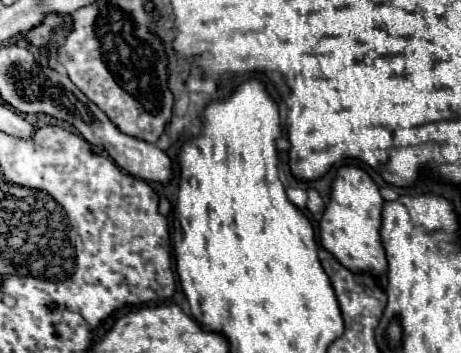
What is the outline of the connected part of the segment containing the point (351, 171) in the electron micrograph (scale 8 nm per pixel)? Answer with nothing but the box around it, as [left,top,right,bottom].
[320,165,386,275]

